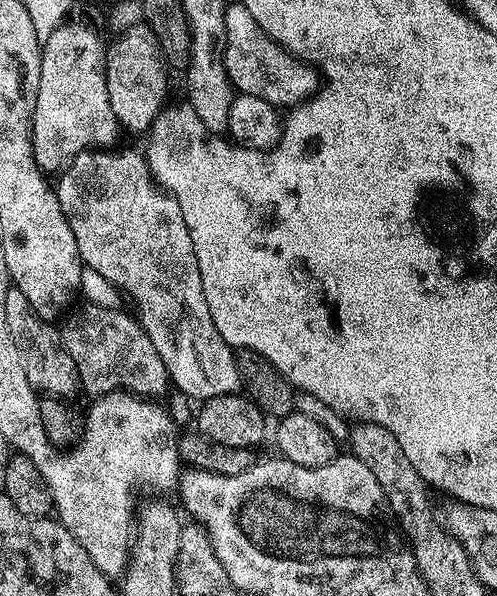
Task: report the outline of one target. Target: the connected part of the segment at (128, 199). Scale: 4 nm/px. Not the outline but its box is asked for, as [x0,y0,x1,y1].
[54,148,240,400]

